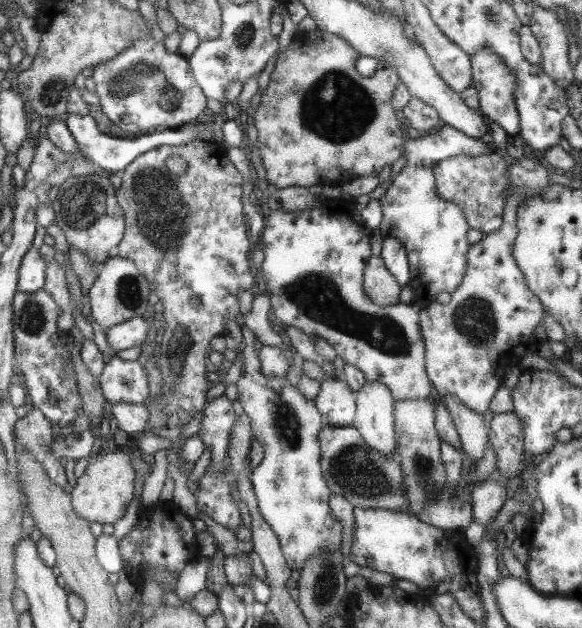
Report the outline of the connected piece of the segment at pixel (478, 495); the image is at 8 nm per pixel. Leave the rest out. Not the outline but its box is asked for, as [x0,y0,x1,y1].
[470,479,506,529]

